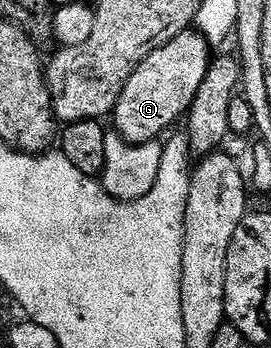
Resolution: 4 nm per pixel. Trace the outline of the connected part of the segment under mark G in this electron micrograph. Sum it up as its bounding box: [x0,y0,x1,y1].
[114,30,214,144]

